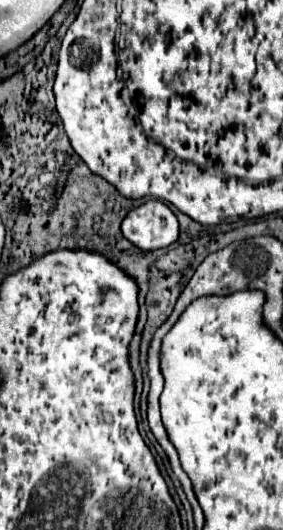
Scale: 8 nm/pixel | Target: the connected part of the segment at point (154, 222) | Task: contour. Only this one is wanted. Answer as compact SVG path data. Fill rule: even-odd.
M148 200L128 212L122 234L140 250L166 248L178 240L178 220L164 202Z

